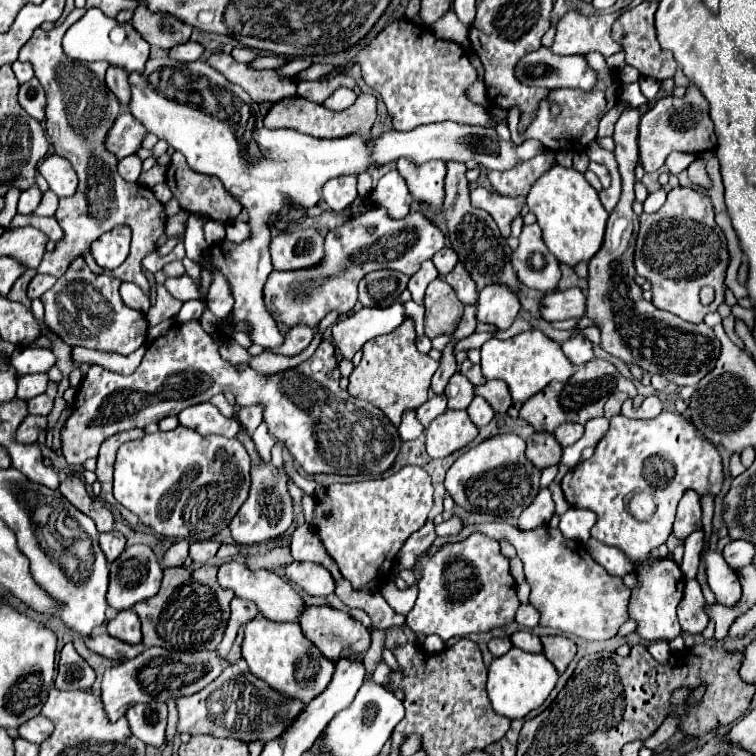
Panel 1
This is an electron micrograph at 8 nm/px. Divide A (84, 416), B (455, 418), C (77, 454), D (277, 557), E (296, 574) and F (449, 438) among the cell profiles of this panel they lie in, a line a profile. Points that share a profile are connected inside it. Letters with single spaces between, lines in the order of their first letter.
A C
B F
D
E

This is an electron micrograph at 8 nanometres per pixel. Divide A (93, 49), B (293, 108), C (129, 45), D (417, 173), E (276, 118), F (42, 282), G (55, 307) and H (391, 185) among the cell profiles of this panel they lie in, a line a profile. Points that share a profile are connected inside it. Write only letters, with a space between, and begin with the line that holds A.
A C
B E
D
F
G
H

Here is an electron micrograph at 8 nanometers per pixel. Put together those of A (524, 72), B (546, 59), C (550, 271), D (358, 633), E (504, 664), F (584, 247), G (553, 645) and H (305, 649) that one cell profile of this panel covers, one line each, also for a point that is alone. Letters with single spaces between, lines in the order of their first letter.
A B
C
D
E
F
G
H

